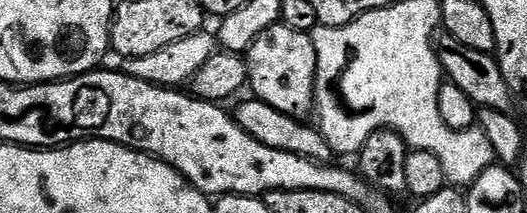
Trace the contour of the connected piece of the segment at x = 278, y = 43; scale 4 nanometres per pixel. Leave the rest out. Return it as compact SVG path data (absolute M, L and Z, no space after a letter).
M279 21L264 29L244 54L250 78L248 87L253 98L272 105L272 109L280 109L280 113L288 113L293 119L305 120L306 114L309 116L313 112L314 82L318 72L313 34L288 29L288 25Z

